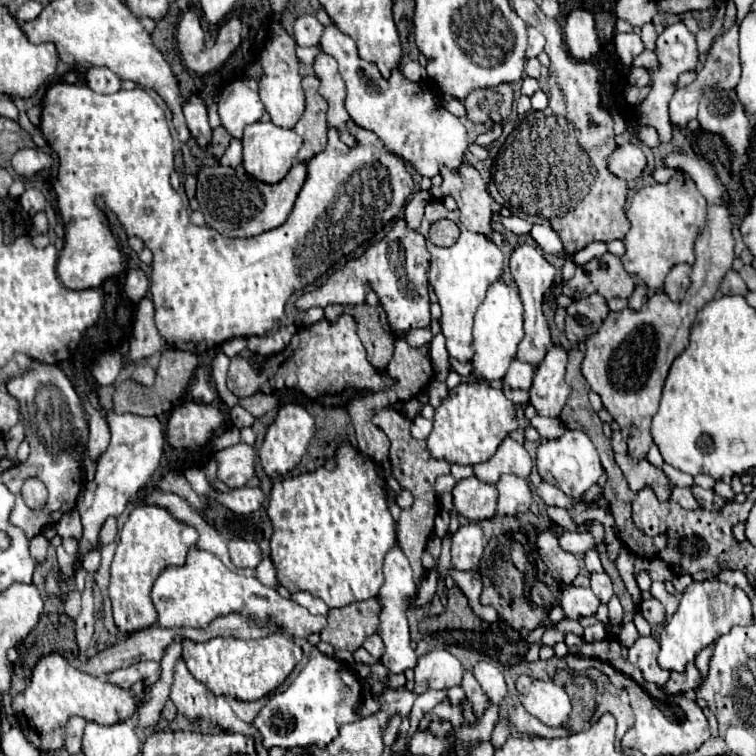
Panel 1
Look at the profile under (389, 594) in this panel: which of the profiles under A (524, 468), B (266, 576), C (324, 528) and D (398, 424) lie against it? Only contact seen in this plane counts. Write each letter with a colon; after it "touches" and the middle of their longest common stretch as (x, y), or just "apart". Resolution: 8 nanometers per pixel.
A: apart
B: apart
C: touches (382, 569)
D: touches (408, 561)

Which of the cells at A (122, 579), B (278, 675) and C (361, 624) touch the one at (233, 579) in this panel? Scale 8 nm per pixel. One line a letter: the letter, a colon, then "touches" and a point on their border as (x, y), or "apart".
A: touches (157, 577)
B: touches (286, 633)
C: touches (324, 626)

